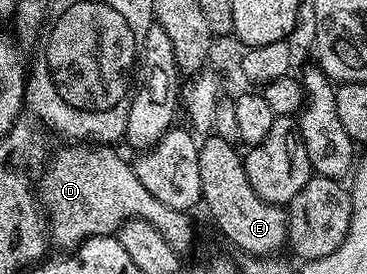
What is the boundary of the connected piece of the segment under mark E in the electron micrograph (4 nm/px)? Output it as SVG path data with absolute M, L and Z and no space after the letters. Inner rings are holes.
M207 136L199 142L202 205L207 206L216 228L237 249L244 250L244 255L253 258L278 255L282 251L279 249L288 245L287 211L282 206L263 202L261 196L253 192L253 184L249 184L249 176L245 176L243 154L235 149L236 143L218 136Z

